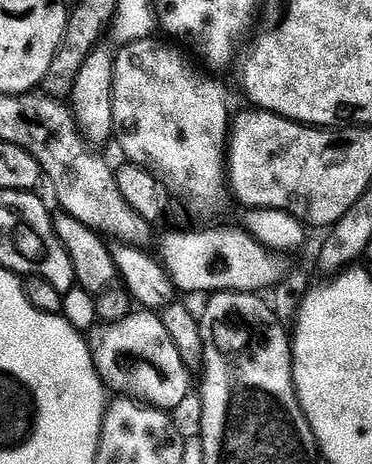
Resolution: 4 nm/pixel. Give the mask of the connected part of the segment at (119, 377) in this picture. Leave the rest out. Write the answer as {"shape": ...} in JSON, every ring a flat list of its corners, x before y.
{"shape":[[148,309,138,310,142,311,91,332,90,346,96,372,109,392,133,395,161,409,179,409,182,401,190,397,188,390,194,387,194,381,192,385,188,376,189,364,184,362,161,316,151,315]]}

